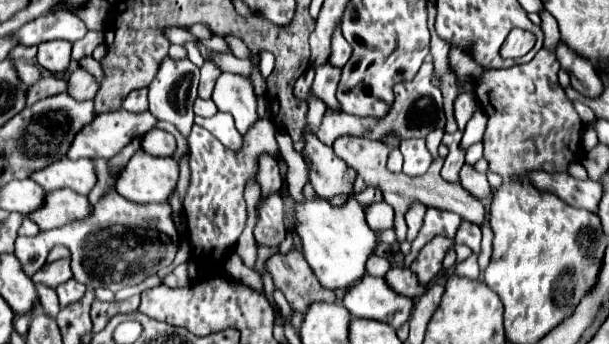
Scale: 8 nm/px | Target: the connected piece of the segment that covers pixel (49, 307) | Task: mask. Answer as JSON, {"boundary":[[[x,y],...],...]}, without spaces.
{"boundary":[[[36,285],[38,289],[38,297],[40,297],[40,303],[42,303],[42,309],[46,311],[46,315],[50,317],[56,317],[60,307],[58,307],[58,299],[56,299],[56,291],[48,285]]]}

